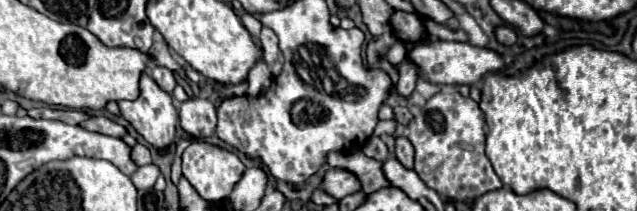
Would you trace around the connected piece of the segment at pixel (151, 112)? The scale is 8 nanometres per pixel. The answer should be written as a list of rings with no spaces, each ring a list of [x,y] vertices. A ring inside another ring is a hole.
[[[146,72],[140,76],[140,96],[136,100],[118,102],[118,106],[120,106],[120,114],[138,130],[138,134],[146,138],[148,144],[154,144],[160,150],[172,144],[176,134],[176,124],[178,124],[178,110],[174,106],[172,94],[162,90]]]

